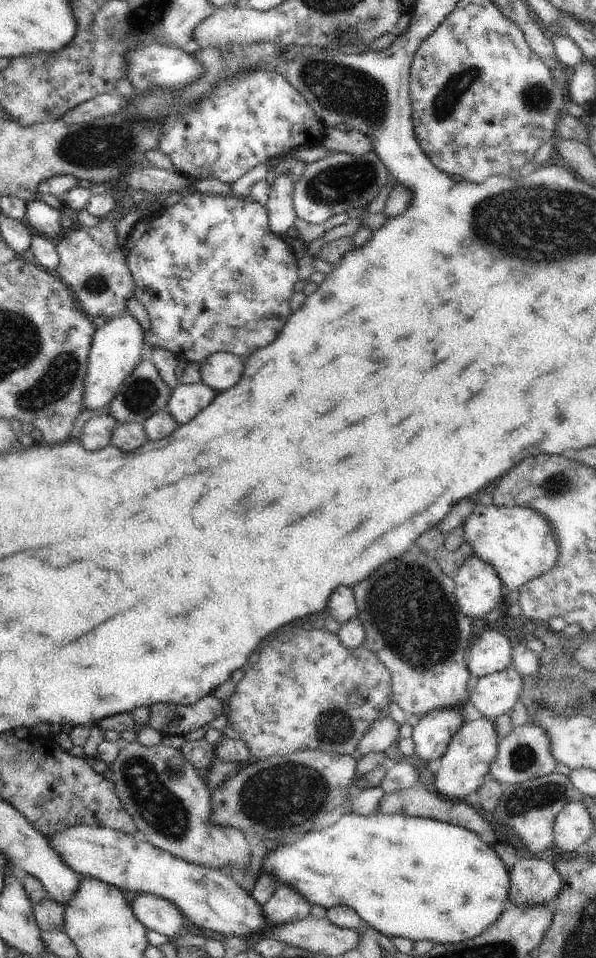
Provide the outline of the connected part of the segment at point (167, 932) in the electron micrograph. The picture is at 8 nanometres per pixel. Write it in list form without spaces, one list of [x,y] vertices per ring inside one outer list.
[[[142,893],[134,898],[130,906],[136,920],[140,920],[146,929],[172,939],[184,934],[183,924],[187,919],[174,902],[156,894]]]

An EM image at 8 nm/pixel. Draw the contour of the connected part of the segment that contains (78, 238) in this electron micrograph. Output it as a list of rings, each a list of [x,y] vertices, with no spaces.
[[[114,208],[96,226],[66,229],[66,234],[55,241],[59,264],[54,273],[76,294],[74,298],[78,306],[92,319],[101,317],[109,321],[122,316],[127,313],[128,298],[134,295],[136,284],[128,268],[127,253],[116,239],[116,224],[125,217],[124,214],[126,210]]]

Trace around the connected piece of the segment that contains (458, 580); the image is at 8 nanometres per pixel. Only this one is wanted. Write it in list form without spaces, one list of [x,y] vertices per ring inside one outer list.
[[[474,552],[464,561],[453,579],[460,610],[466,616],[482,618],[496,604],[506,602],[500,575],[492,564]]]

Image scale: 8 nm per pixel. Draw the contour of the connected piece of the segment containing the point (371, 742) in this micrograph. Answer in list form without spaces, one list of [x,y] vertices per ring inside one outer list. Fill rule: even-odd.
[[[389,714],[375,721],[360,739],[352,756],[359,761],[368,753],[384,753],[384,750],[398,738],[400,727]]]

